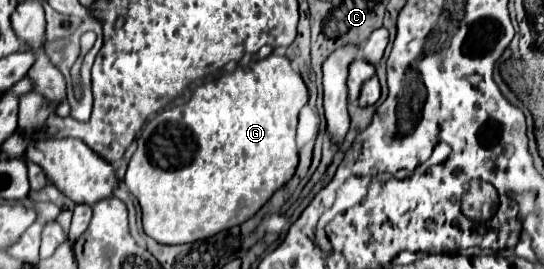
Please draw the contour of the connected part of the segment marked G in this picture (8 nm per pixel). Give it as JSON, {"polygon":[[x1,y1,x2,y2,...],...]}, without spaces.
{"polygon":[[270,54,268,58,256,62,250,60,246,64,238,64,234,68,234,72,230,74,222,74,220,78,202,84,200,88,196,88,190,96,190,100,182,106,174,106,174,108,166,108,160,114,156,114,152,120,146,122,146,126,142,128,136,144,136,152,128,162,128,170,126,170,126,188,138,198,140,208,142,208,142,226,144,232,154,238,160,244,188,244,188,242,196,242,202,238,210,238,226,228,238,226,242,222,246,222,248,218,252,218,268,200,270,196,282,188,296,172,298,166,298,150,296,150,296,124,298,124,298,112,302,110,302,106,308,102,308,88,302,80,300,74,296,74,290,66,290,60,286,56,278,56,278,54]]}

